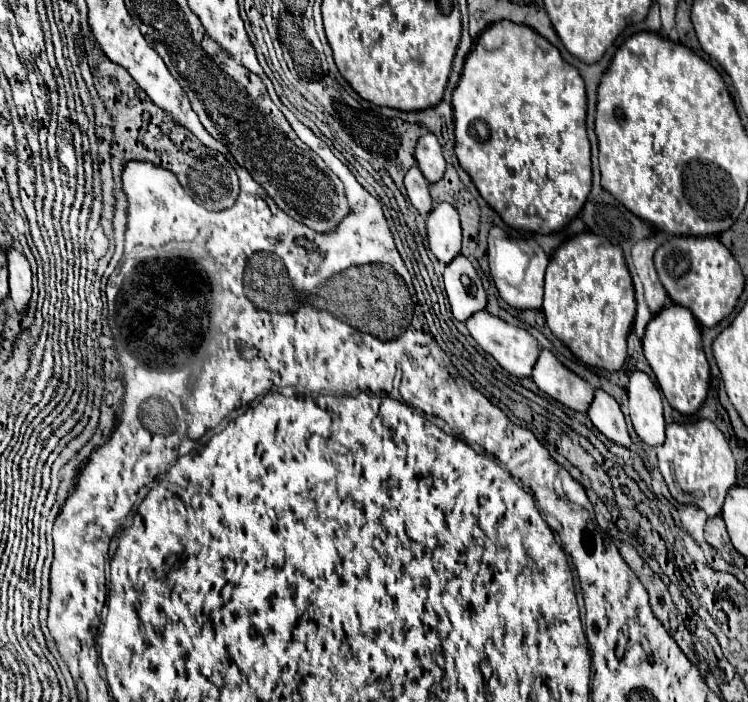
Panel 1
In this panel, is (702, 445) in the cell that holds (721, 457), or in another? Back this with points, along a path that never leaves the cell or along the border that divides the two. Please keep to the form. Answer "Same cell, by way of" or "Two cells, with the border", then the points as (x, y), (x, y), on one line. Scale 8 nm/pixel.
Same cell, by way of (714, 448)

